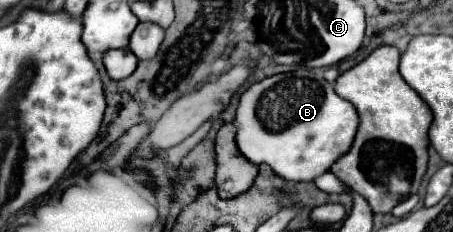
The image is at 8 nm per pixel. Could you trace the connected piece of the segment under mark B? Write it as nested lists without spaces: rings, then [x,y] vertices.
[[[298,68],[294,72],[274,74],[260,82],[250,84],[242,94],[236,108],[234,124],[238,128],[236,144],[238,150],[254,164],[268,164],[276,174],[280,174],[284,180],[302,182],[302,180],[314,180],[316,176],[330,170],[336,158],[340,158],[350,146],[358,130],[358,114],[356,108],[340,98],[332,84],[322,78],[320,70],[308,70]]]

